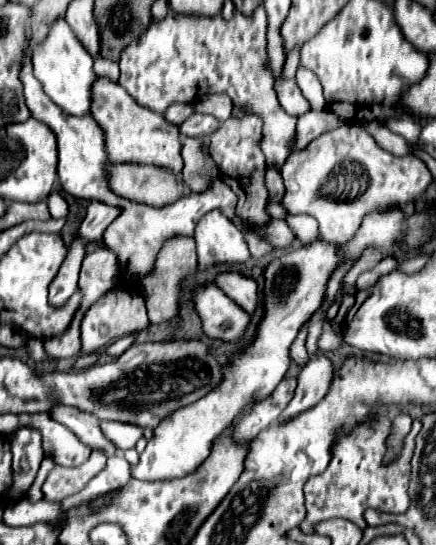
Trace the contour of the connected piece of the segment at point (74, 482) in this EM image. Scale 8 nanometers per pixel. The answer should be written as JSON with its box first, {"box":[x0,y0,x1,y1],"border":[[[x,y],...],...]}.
{"box":[41,449,107,501],"border":[[[93,449],[91,457],[87,463],[81,467],[53,467],[51,473],[47,475],[47,481],[43,483],[41,491],[47,501],[59,501],[69,493],[81,491],[107,463],[107,455],[101,449]]]}

